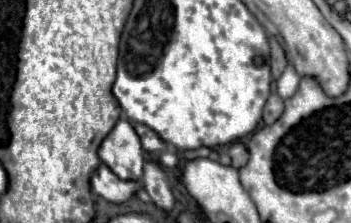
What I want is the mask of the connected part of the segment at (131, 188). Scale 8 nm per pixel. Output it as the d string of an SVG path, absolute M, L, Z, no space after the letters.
M101 164L89 178L89 186L91 186L91 192L109 200L109 202L125 202L129 198L135 196L137 188L139 188L139 182L123 182L119 180L105 164Z

